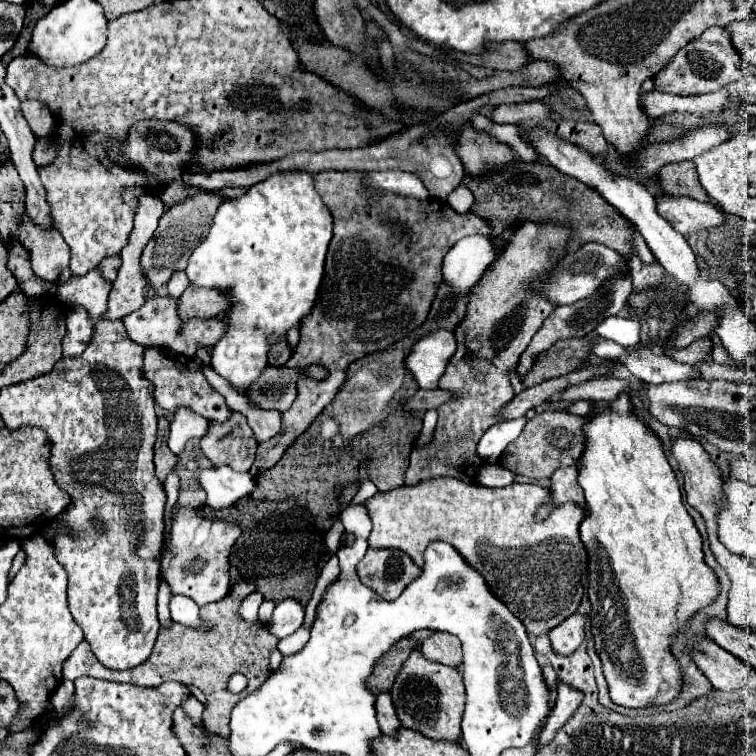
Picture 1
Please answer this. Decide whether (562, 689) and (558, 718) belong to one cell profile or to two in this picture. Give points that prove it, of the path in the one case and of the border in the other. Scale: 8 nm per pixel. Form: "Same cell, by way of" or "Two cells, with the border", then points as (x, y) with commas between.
Same cell, by way of (563, 705)

